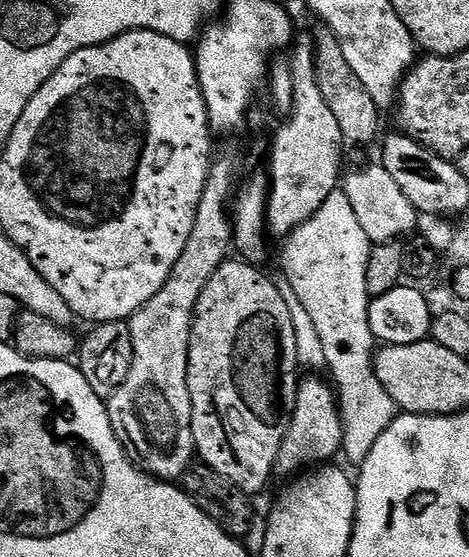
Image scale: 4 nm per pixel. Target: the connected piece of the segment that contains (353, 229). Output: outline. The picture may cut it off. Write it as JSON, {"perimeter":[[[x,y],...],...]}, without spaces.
{"perimeter":[[[343,189],[330,193],[330,197],[322,201],[322,209],[318,209],[314,217],[298,225],[298,229],[294,229],[292,234],[287,236],[285,243],[288,244],[284,247],[282,273],[290,281],[294,293],[298,293],[306,313],[310,313],[310,321],[314,321],[318,337],[322,337],[324,367],[332,374],[331,382],[335,384],[340,420],[344,426],[343,458],[348,458],[353,465],[362,464],[366,461],[366,457],[370,457],[374,441],[378,441],[378,437],[382,437],[382,433],[390,429],[398,414],[394,397],[386,393],[386,389],[376,376],[374,340],[368,320],[370,296],[366,289],[366,265],[370,261],[374,244],[366,237],[366,229],[362,229],[362,224],[354,214],[354,205],[350,205],[350,197],[346,197]]]}

